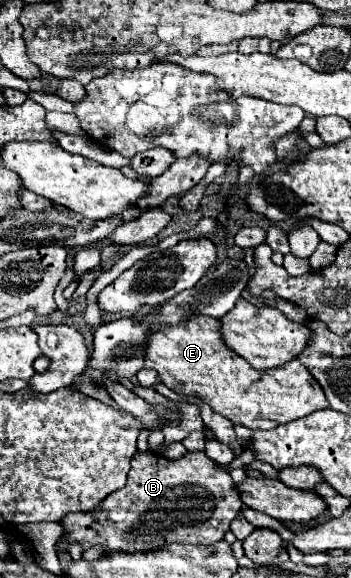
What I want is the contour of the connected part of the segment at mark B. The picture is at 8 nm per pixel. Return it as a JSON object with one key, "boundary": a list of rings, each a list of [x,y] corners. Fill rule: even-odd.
{"boundary":[[[139,451],[131,459],[131,471],[123,489],[109,493],[93,511],[67,515],[59,521],[63,535],[57,549],[67,553],[73,543],[79,543],[83,549],[99,545],[103,555],[109,557],[115,551],[155,551],[171,543],[211,547],[229,531],[241,505],[241,495],[231,475],[205,453],[185,453],[181,459],[171,461],[153,451]]]}

